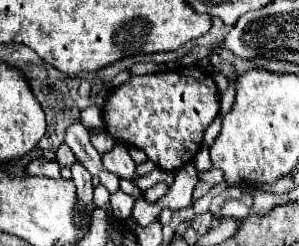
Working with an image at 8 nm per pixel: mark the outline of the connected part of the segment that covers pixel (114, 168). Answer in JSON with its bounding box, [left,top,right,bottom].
[101,144,135,180]

